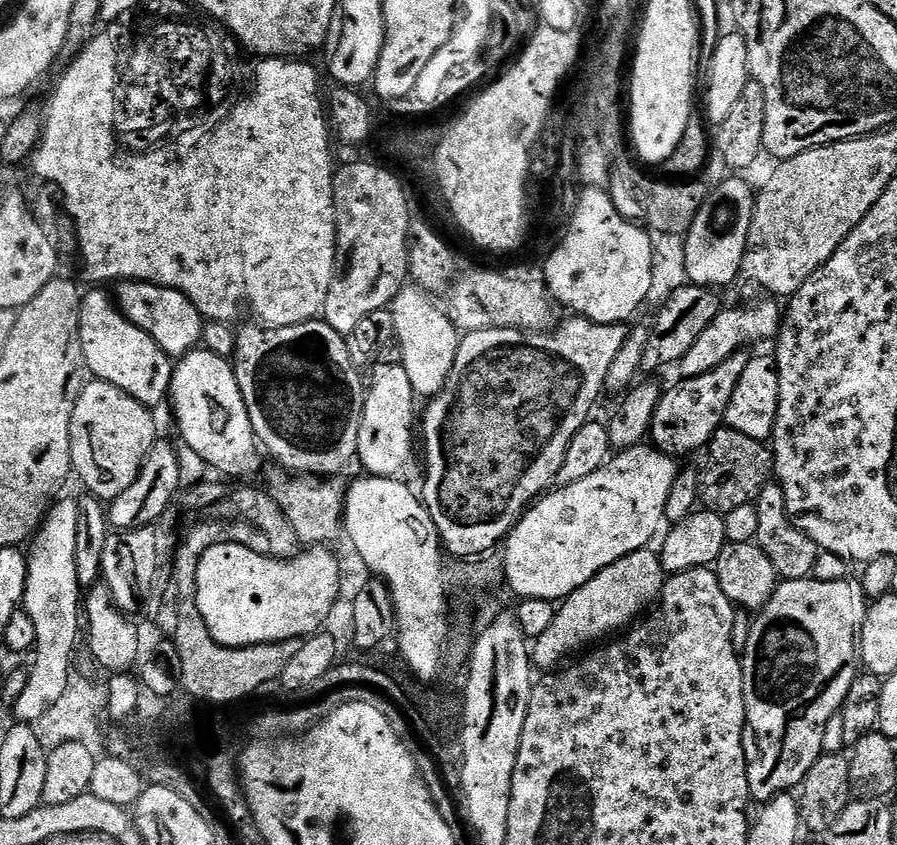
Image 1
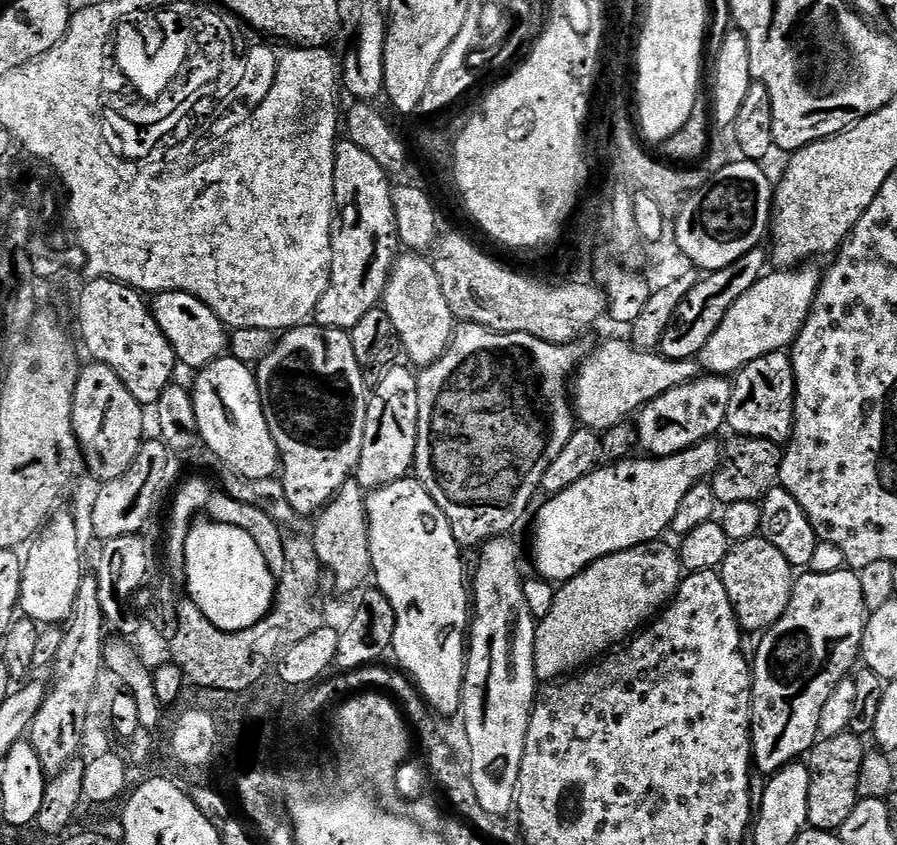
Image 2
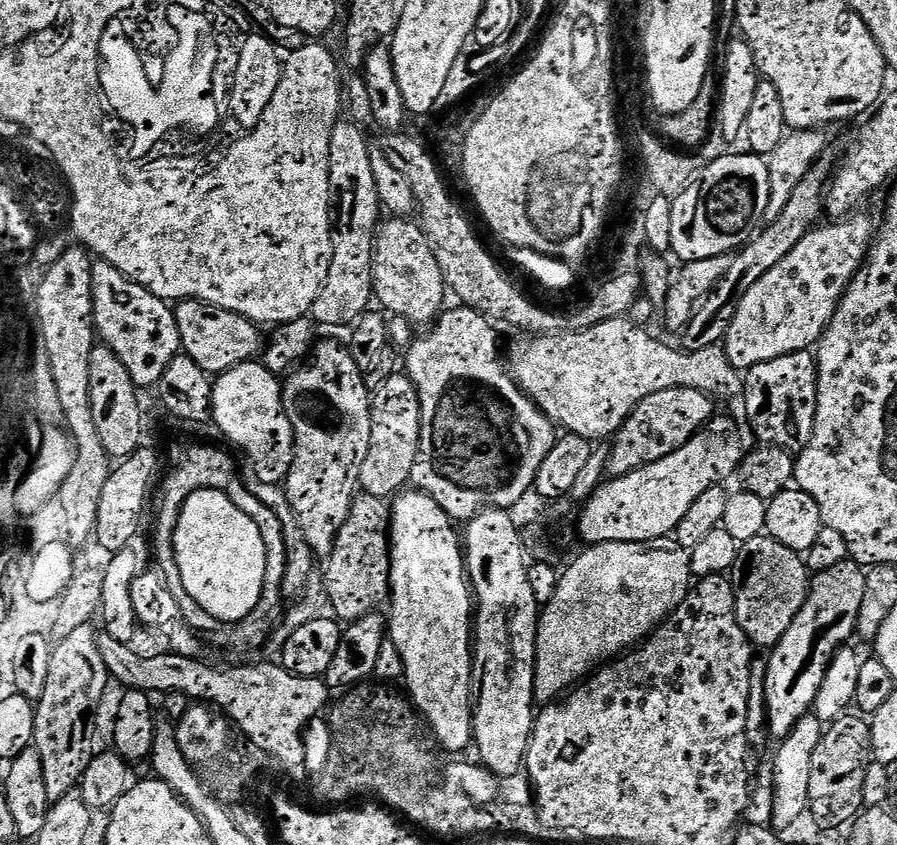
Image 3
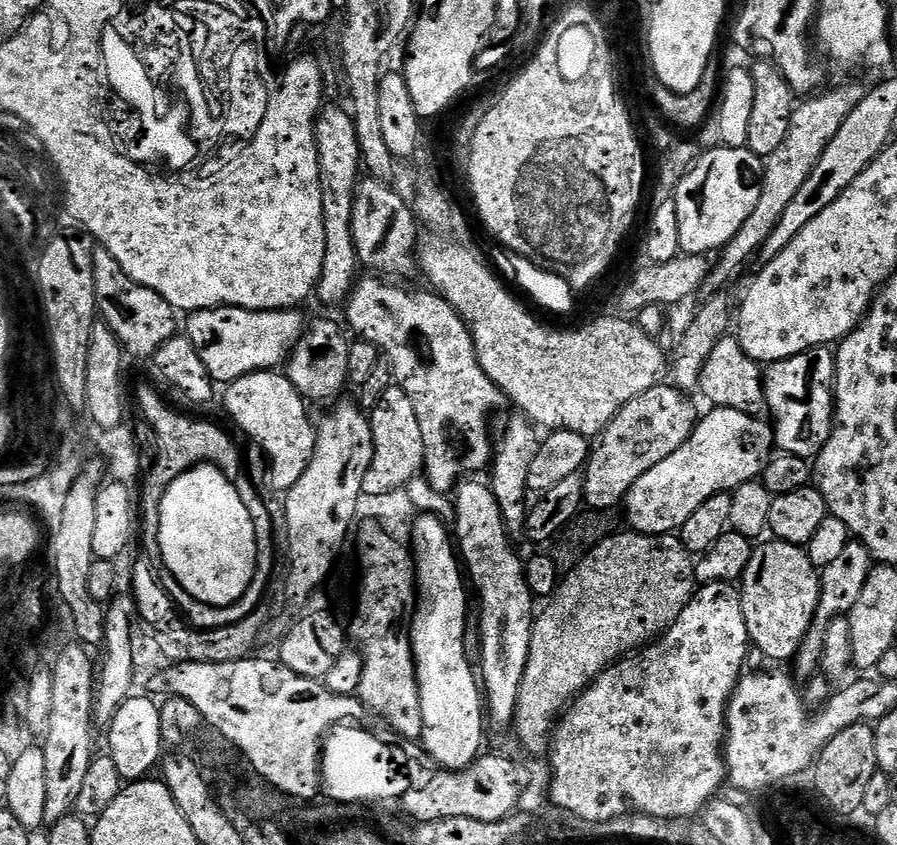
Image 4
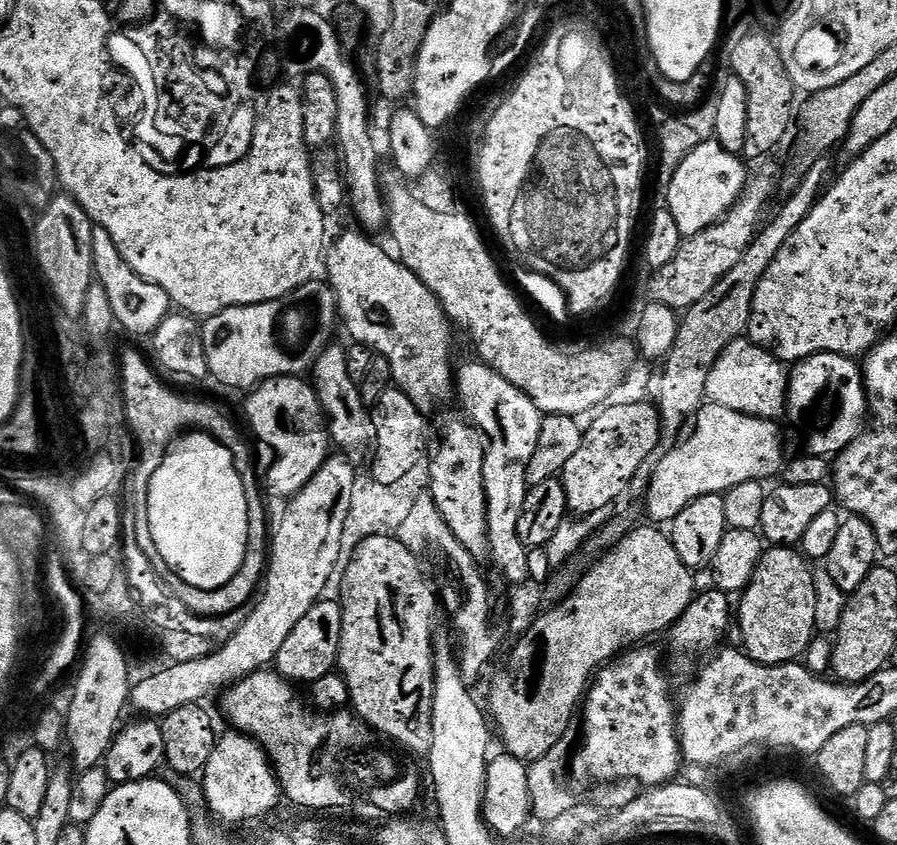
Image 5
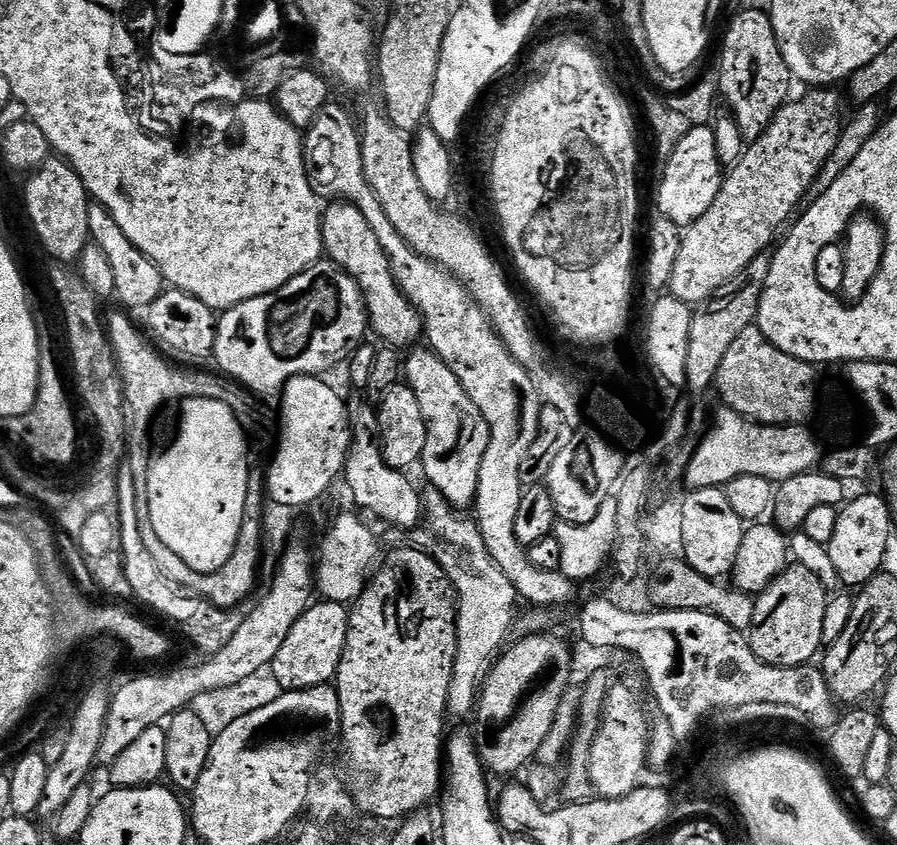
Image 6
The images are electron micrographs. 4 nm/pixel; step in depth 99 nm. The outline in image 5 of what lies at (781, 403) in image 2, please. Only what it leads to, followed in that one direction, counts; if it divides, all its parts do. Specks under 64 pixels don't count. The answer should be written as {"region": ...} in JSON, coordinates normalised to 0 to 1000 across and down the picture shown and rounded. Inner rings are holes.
{"region":[[[913,417],[906,421],[900,421],[896,426],[886,427],[882,432],[881,439],[878,441],[878,482],[876,484],[876,497],[883,501],[883,507],[885,510],[892,515],[892,521],[897,525],[900,538],[902,540],[916,540],[920,542],[931,542],[941,534],[941,530],[952,521],[957,518],[961,510],[961,503],[959,501],[964,501],[965,497],[965,465],[963,463],[963,453],[961,446],[961,436],[958,430],[951,422],[940,421],[933,417]]]}

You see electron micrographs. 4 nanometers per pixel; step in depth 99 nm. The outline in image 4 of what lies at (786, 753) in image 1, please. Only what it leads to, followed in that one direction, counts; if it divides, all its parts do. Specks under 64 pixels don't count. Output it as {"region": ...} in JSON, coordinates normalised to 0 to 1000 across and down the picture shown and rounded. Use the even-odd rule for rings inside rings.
{"region":[[[950,639],[938,652],[938,657],[930,665],[925,665],[925,670],[921,670],[913,678],[914,711],[911,714],[909,733],[902,741],[901,748],[897,750],[896,757],[893,760],[893,764],[885,778],[885,787],[887,786],[889,795],[886,795],[886,799],[889,801],[892,799],[896,800],[895,802],[905,802],[911,799],[922,743],[928,734],[944,730],[945,723],[952,717],[952,712],[957,712],[957,703],[961,703],[961,693],[965,693],[968,677],[973,670],[974,664],[963,644],[960,644],[959,640]]]}

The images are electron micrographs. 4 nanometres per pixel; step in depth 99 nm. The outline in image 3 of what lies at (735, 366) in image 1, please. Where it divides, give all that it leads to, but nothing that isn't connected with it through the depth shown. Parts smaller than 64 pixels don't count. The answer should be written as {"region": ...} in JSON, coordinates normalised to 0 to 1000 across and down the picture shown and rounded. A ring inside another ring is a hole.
{"region":[[[768,459],[734,462],[734,466],[725,466],[725,471],[715,476],[687,510],[678,533],[677,562],[697,563],[708,554],[725,551],[725,547],[734,547],[742,542],[742,537],[751,537],[751,533],[765,528],[765,523],[778,515],[781,507],[794,496],[794,478],[795,470]]]}

